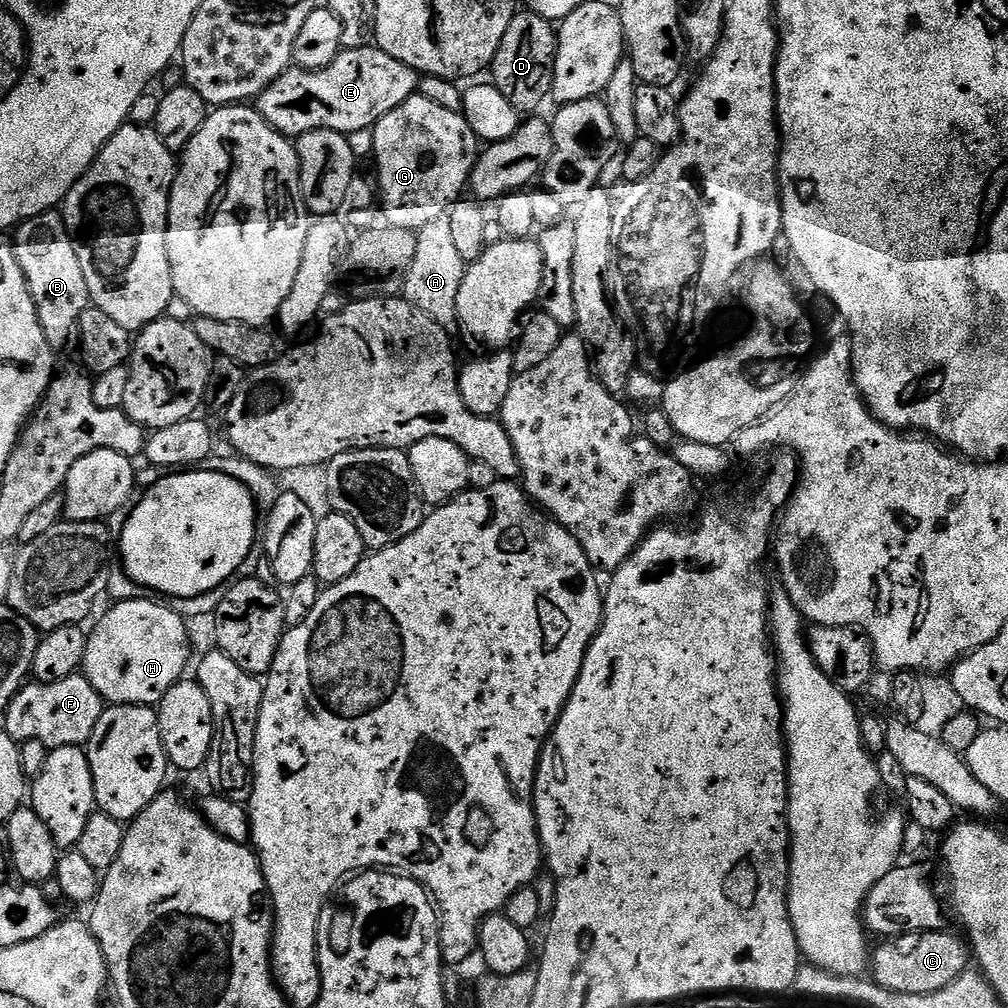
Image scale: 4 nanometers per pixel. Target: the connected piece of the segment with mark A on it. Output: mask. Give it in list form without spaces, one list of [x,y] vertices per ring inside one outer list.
[[[447,213],[428,222],[426,226],[419,229],[417,235],[417,250],[404,282],[403,297],[416,308],[430,314],[439,325],[448,329],[449,333],[454,334],[460,328],[457,318],[457,296],[458,290],[461,289],[466,265],[454,246],[450,218]]]

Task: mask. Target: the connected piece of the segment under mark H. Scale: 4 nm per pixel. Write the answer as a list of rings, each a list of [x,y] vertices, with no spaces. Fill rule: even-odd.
[[[143,598],[113,603],[113,608],[88,632],[88,645],[82,665],[83,675],[109,705],[159,705],[160,699],[185,675],[190,657],[188,626],[175,607],[167,608],[159,599]]]

